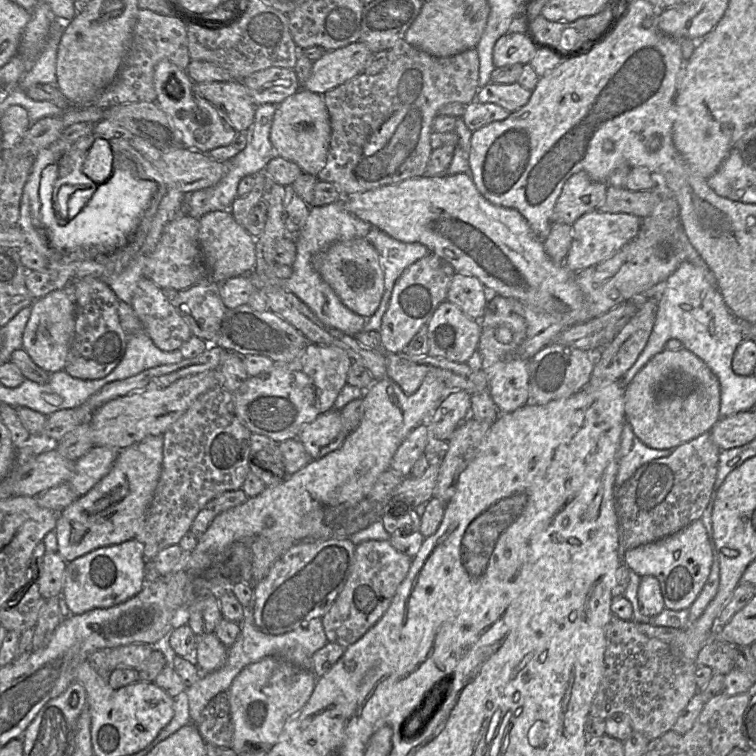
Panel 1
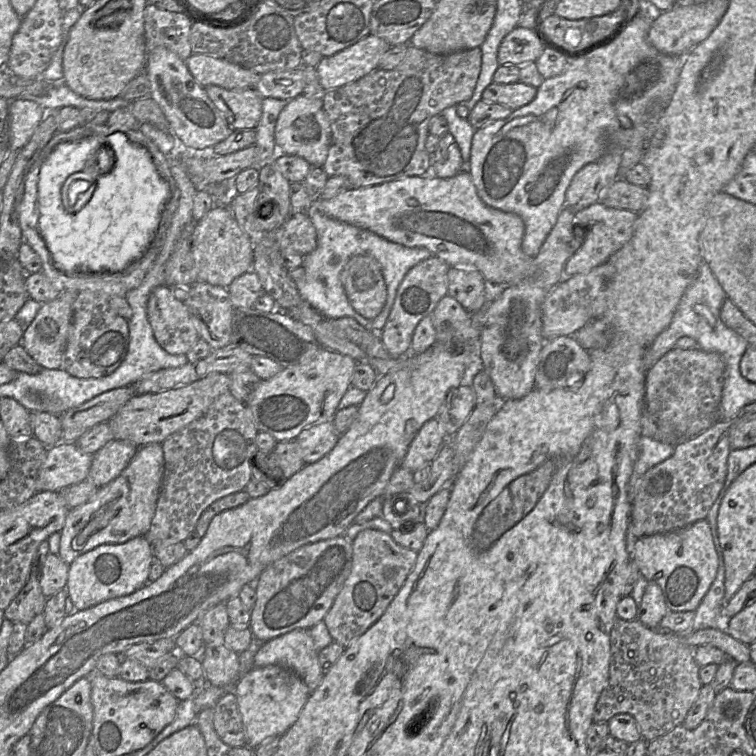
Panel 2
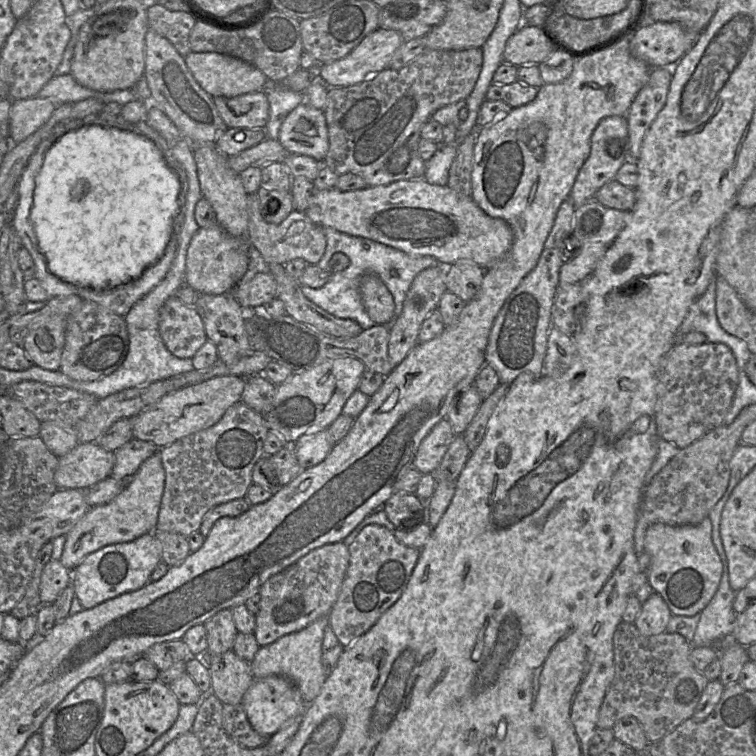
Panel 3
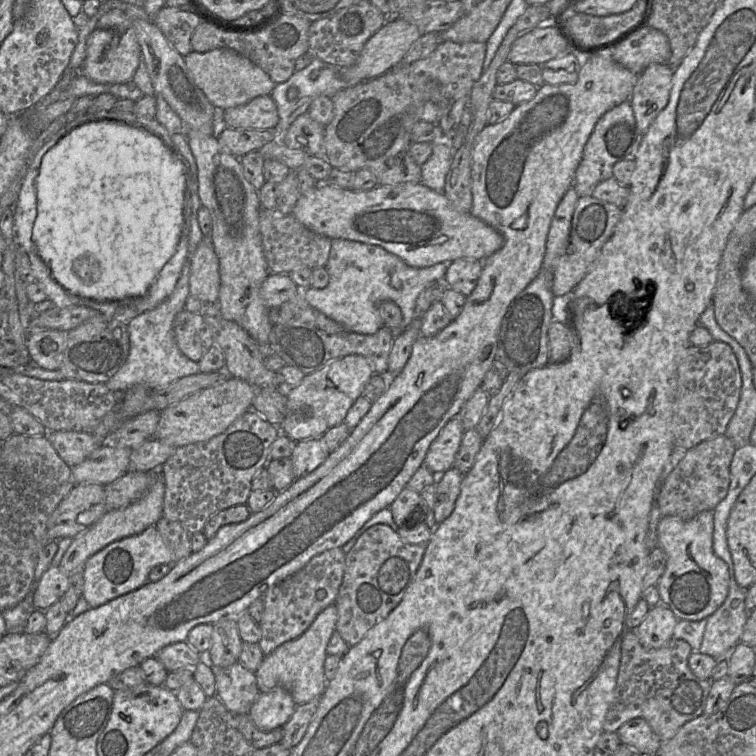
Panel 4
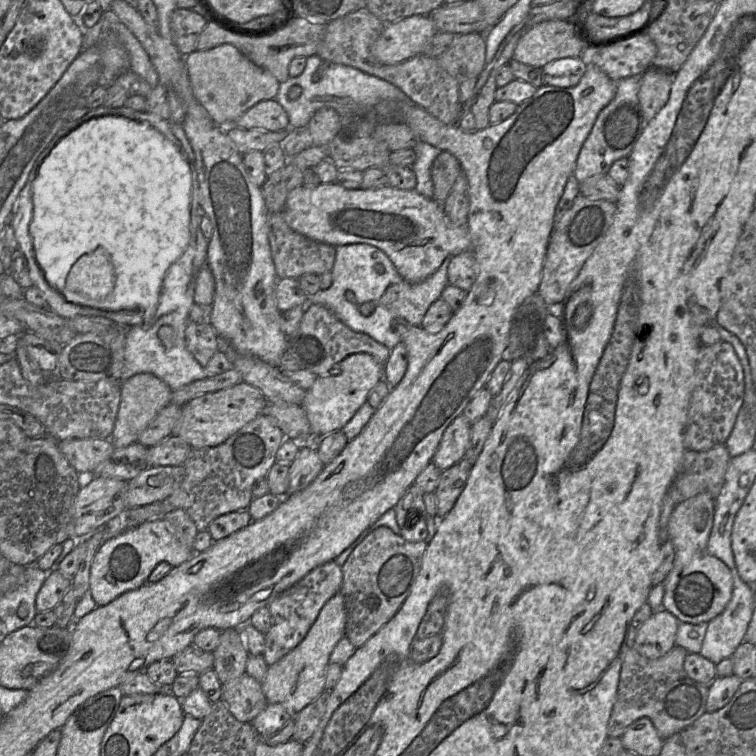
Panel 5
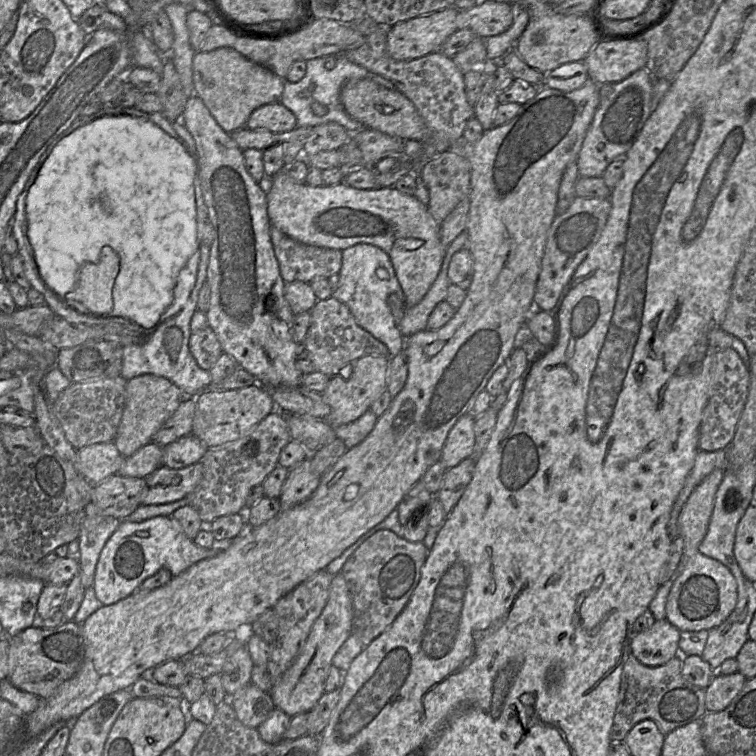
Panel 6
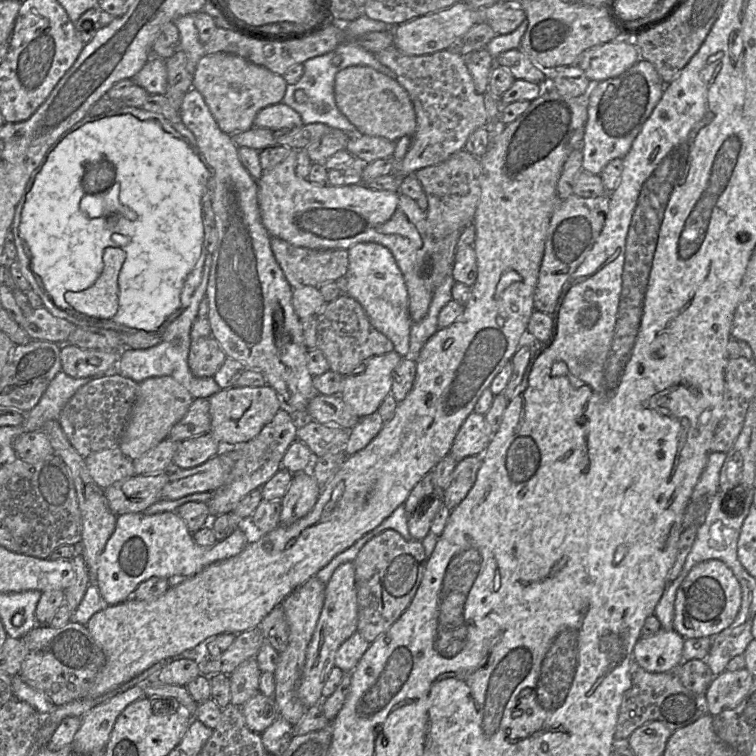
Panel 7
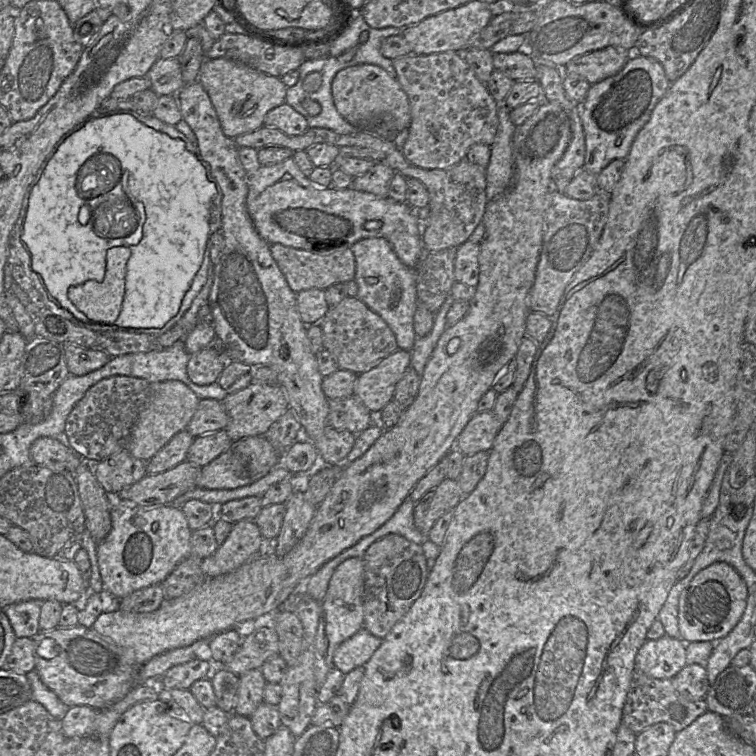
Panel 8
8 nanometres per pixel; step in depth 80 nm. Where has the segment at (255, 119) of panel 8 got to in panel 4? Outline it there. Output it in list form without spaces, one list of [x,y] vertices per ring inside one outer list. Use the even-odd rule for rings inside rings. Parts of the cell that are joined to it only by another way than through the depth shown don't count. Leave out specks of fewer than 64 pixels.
[[[228,48],[203,53],[191,51],[184,56],[184,62],[195,84],[219,111],[243,105],[258,96],[270,95],[276,85],[259,66]]]

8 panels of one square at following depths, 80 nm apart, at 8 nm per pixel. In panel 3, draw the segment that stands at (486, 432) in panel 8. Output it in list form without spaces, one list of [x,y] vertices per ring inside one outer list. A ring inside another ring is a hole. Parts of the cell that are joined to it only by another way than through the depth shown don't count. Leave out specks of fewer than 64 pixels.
[[[440,420],[422,440],[413,461],[413,467],[420,473],[431,474],[440,465],[449,445],[455,439],[450,422]]]

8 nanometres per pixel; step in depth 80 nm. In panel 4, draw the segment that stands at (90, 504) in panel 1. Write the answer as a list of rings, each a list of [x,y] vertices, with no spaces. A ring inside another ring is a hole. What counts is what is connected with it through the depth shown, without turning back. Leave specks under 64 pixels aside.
[[[161,470],[156,471],[156,479],[139,500],[124,508],[111,509],[96,523],[79,533],[72,540],[71,545],[64,553],[59,567],[70,574],[77,568],[84,567],[85,562],[108,544],[143,532],[149,526],[155,525],[163,517],[165,484]]]

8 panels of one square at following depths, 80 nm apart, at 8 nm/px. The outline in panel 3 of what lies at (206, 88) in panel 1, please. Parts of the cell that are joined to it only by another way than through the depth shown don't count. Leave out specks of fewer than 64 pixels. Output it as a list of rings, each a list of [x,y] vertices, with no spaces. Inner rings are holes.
[[[265,91],[227,98],[213,97],[217,111],[228,128],[264,129],[269,120],[269,101]]]

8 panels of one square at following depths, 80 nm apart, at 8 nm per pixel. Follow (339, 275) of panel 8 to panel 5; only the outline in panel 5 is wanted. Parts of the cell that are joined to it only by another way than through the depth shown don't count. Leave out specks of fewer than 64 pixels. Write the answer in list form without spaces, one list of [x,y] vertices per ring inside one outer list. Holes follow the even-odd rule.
[[[271,212],[267,221],[268,239],[271,255],[279,279],[299,278],[304,274],[313,273],[321,275],[333,268],[336,250],[331,244],[312,240],[288,226],[282,213]]]

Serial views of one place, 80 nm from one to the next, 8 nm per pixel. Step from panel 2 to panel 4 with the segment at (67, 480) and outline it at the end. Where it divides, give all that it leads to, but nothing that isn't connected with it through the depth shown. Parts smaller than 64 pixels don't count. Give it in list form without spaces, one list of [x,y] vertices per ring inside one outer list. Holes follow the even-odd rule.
[[[102,444],[96,448],[83,462],[71,468],[76,484],[109,484],[130,471],[130,455],[132,449]]]

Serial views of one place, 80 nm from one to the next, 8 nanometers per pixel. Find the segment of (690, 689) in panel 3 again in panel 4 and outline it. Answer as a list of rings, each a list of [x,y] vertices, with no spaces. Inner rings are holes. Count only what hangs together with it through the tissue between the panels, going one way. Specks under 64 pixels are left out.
[[[628,629],[622,639],[617,685],[613,700],[604,718],[603,730],[617,732],[624,723],[634,718],[643,718],[663,743],[672,739],[684,724],[704,714],[712,680],[699,679],[693,674],[688,665],[691,653],[690,644],[685,640],[676,638],[671,639],[668,644],[661,648],[647,649],[639,641],[636,630]]]

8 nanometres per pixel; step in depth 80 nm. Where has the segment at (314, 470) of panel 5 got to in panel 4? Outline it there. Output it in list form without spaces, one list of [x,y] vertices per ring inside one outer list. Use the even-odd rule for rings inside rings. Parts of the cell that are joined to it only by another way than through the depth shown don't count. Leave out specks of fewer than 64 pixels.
[[[321,438],[301,440],[295,443],[291,462],[296,478],[301,478],[318,468],[327,458],[327,451]]]

